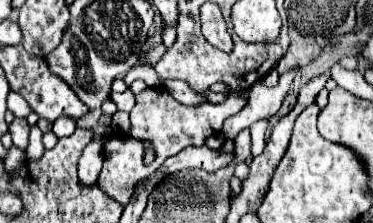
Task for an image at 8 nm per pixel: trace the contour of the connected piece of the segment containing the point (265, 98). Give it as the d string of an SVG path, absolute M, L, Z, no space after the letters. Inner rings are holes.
M289 71L289 73L281 75L279 85L273 87L273 89L253 85L249 89L249 95L251 97L249 97L247 105L239 113L235 113L233 117L229 117L225 121L221 133L225 137L231 137L231 135L237 135L241 129L247 129L253 123L271 117L279 109L279 105L281 105L283 97L285 97L285 93L287 93L287 89L291 85L291 81L293 81L293 75L295 75L295 71Z

